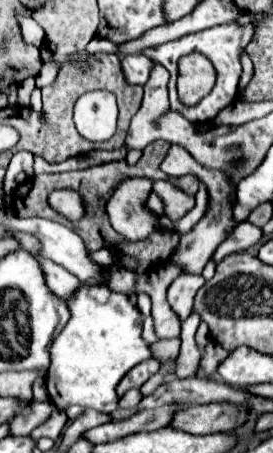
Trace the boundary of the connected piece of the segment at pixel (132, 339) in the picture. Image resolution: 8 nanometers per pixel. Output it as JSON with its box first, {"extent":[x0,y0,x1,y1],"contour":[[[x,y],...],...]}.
{"extent":[47,284,153,414],"contour":[[[81,284],[69,300],[71,320],[53,340],[51,366],[47,370],[47,392],[59,410],[73,404],[109,414],[117,408],[117,382],[139,362],[153,358],[149,344],[141,338],[139,310],[125,294],[109,290],[105,284]]]}

